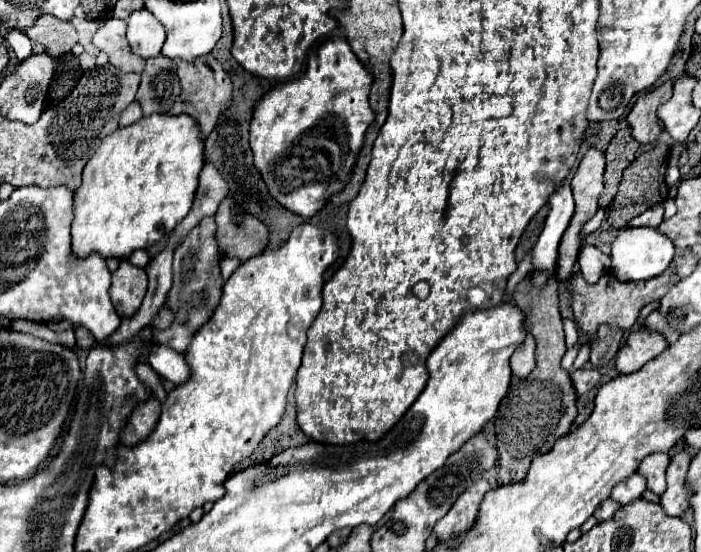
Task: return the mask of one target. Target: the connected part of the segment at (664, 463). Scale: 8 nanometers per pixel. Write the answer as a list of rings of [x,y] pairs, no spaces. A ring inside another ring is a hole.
[[[652,453],[648,455],[640,467],[638,467],[638,473],[646,479],[648,483],[648,489],[656,495],[662,495],[662,491],[666,489],[666,479],[664,479],[664,471],[670,463],[670,457],[668,453]]]

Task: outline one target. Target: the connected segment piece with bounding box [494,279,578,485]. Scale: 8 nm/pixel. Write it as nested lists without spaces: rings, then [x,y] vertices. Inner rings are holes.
[[[524,279],[514,289],[514,301],[526,317],[524,321],[526,331],[530,331],[536,337],[538,363],[526,379],[512,377],[510,389],[498,405],[494,425],[496,425],[496,447],[500,453],[498,481],[502,485],[520,483],[526,477],[534,453],[538,457],[550,451],[562,435],[570,433],[570,427],[578,415],[576,409],[578,397],[570,373],[564,371],[560,365],[568,347],[564,343],[562,315],[558,311],[558,283],[550,283],[550,287],[538,291],[536,287],[530,287],[530,283],[526,283]]]

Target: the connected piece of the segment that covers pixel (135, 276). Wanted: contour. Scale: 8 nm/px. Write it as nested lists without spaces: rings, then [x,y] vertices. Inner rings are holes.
[[[126,259],[120,261],[120,267],[112,273],[110,285],[110,301],[116,307],[120,317],[130,319],[142,305],[146,293],[146,273],[140,267],[130,265]]]

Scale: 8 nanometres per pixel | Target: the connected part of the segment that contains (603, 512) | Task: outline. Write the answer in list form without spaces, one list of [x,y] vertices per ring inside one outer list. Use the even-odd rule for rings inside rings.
[[[608,499],[596,509],[596,513],[594,513],[594,519],[598,521],[598,523],[602,523],[602,521],[606,521],[606,519],[610,519],[612,515],[614,515],[614,511],[616,511],[618,507],[614,507],[614,503],[610,503]]]

